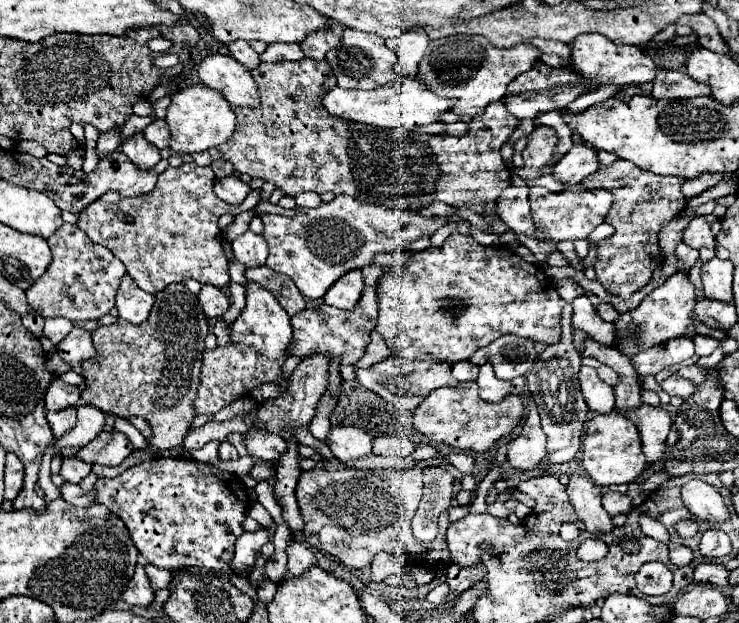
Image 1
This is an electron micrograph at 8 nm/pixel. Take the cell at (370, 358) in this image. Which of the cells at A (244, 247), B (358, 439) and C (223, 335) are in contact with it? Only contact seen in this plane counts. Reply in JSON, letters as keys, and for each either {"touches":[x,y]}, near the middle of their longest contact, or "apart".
{"A":"apart","B":"apart","C":"apart"}

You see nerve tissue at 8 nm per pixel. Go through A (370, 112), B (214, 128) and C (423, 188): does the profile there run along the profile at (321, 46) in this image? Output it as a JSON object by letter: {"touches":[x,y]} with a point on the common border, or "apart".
{"A":"apart","B":"apart","C":{"touches":[314,59]}}

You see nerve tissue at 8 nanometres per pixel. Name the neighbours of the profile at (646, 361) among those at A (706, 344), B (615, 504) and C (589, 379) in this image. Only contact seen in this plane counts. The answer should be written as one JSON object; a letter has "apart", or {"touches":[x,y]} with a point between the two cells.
{"A":{"touches":[693,344]},"B":"apart","C":"apart"}

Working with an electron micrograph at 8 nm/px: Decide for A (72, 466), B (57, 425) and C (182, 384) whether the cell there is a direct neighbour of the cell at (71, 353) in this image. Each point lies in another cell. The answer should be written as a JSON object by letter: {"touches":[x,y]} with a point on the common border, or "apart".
{"A":"apart","B":"apart","C":{"touches":[93,355]}}

